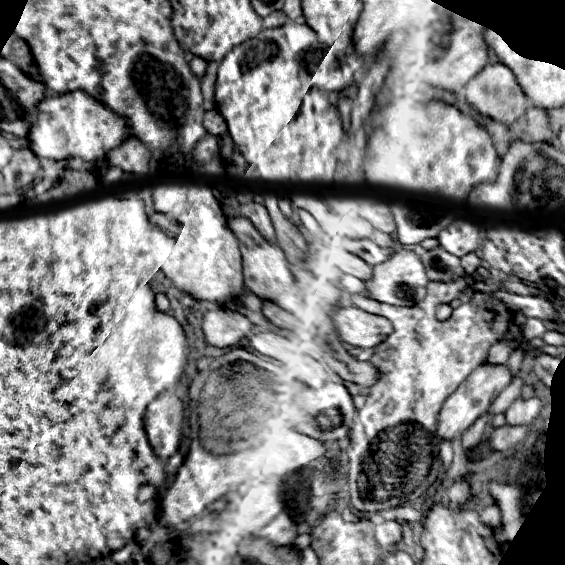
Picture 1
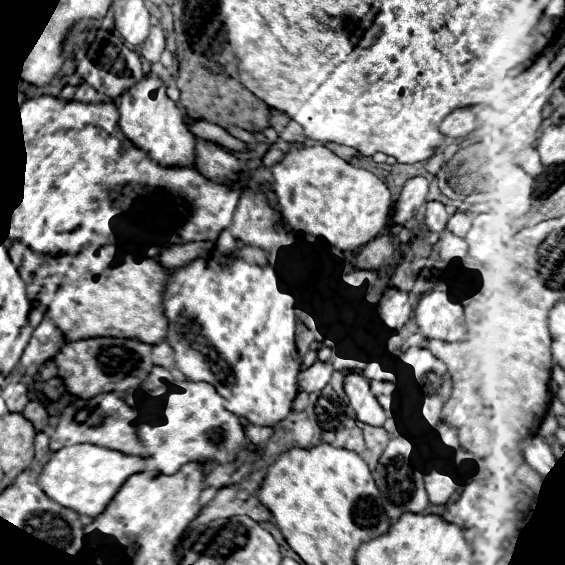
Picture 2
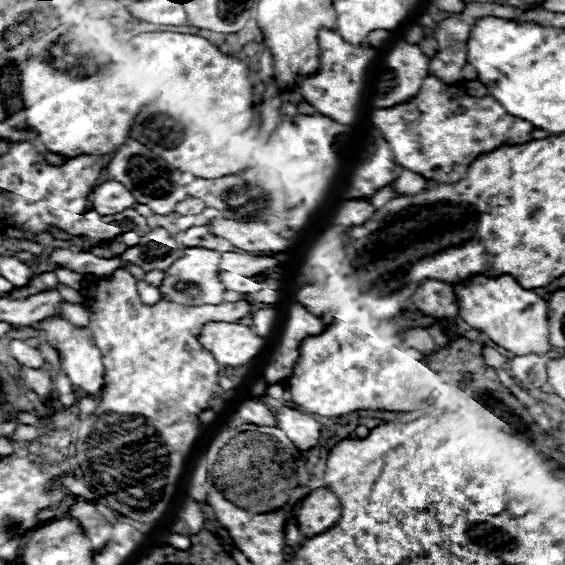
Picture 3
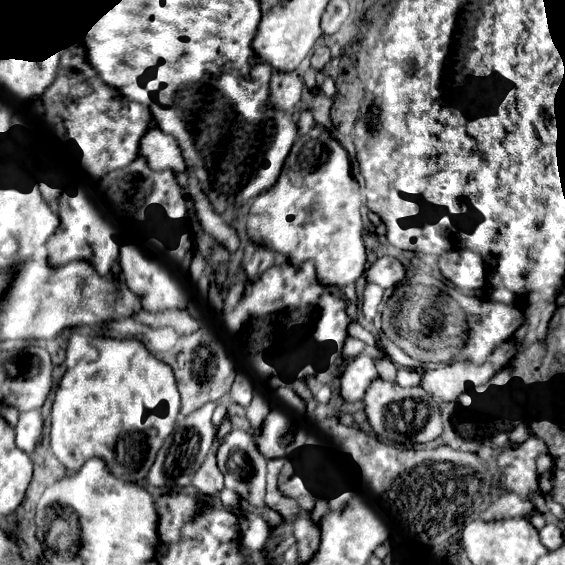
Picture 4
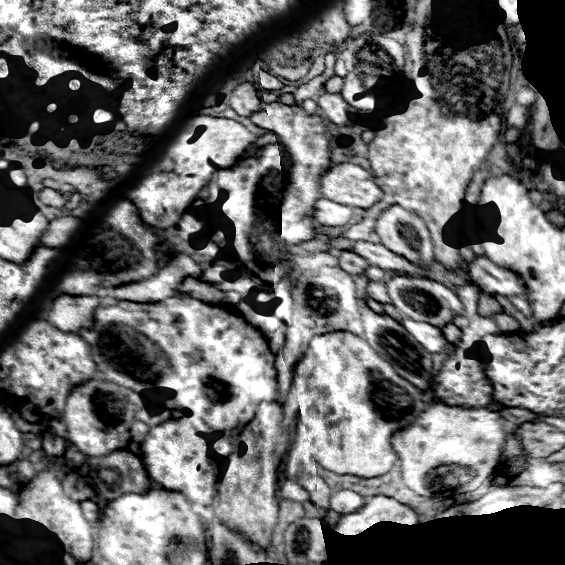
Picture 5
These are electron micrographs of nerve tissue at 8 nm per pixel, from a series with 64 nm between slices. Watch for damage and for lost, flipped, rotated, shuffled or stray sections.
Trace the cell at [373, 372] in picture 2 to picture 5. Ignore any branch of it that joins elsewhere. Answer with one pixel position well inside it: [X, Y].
[382, 256]

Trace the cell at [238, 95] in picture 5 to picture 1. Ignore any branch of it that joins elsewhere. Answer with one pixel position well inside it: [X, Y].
[223, 326]

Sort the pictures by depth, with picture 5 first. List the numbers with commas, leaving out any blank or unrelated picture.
5, 4, 3, 1, 2

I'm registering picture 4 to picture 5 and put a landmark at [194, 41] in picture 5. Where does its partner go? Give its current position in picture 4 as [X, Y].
[491, 157]

